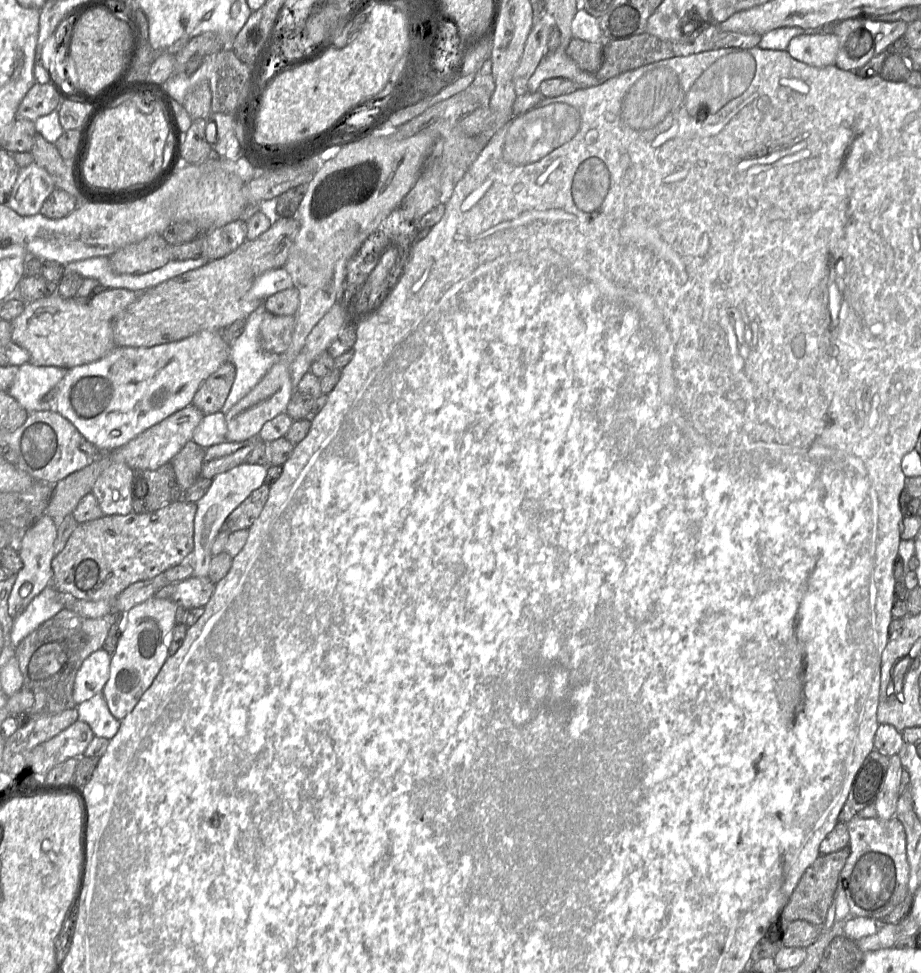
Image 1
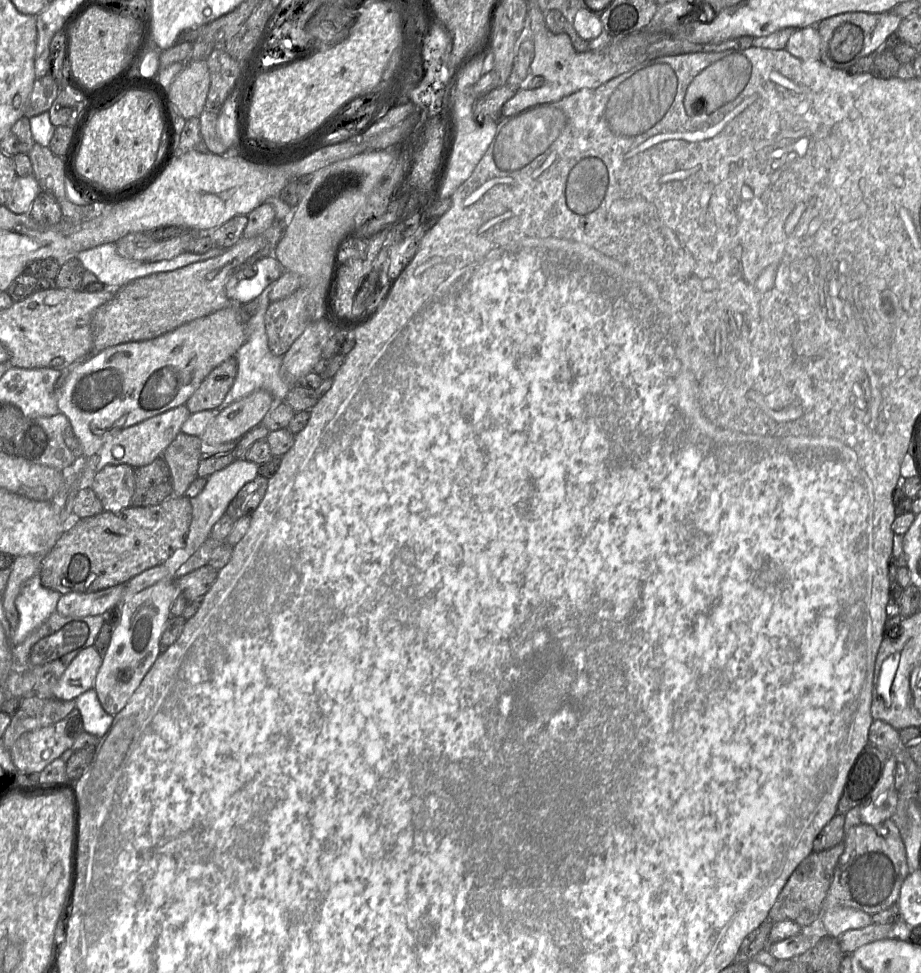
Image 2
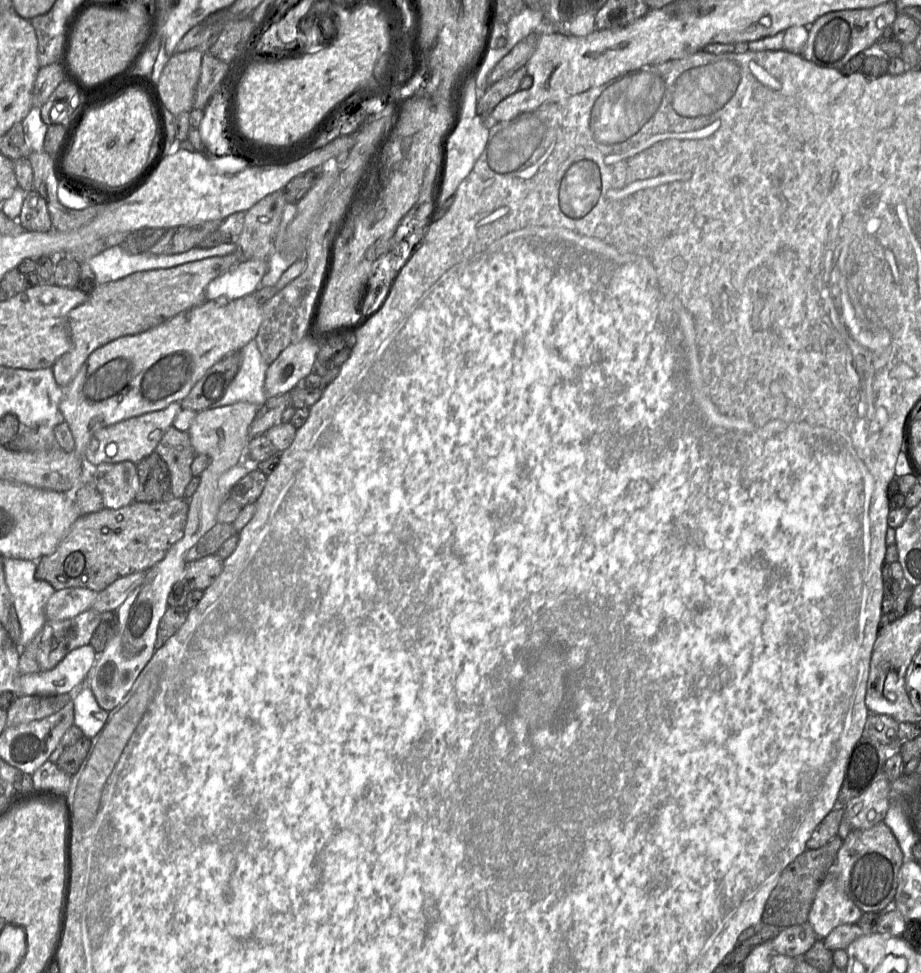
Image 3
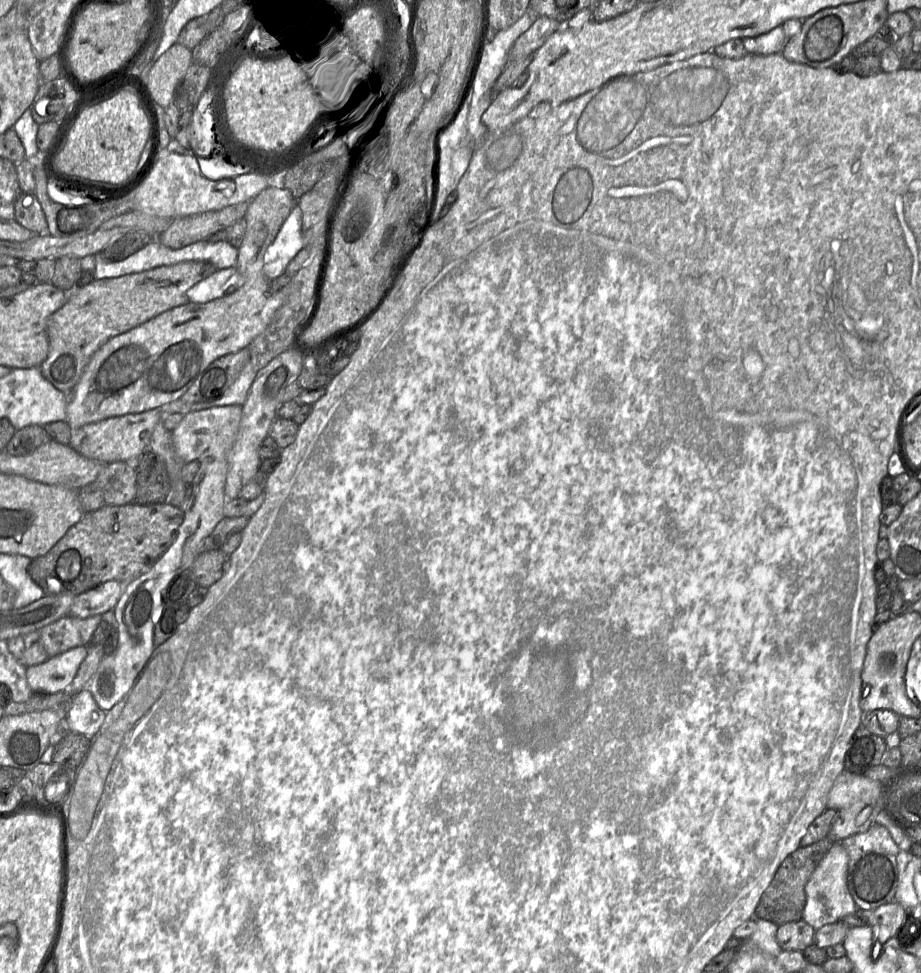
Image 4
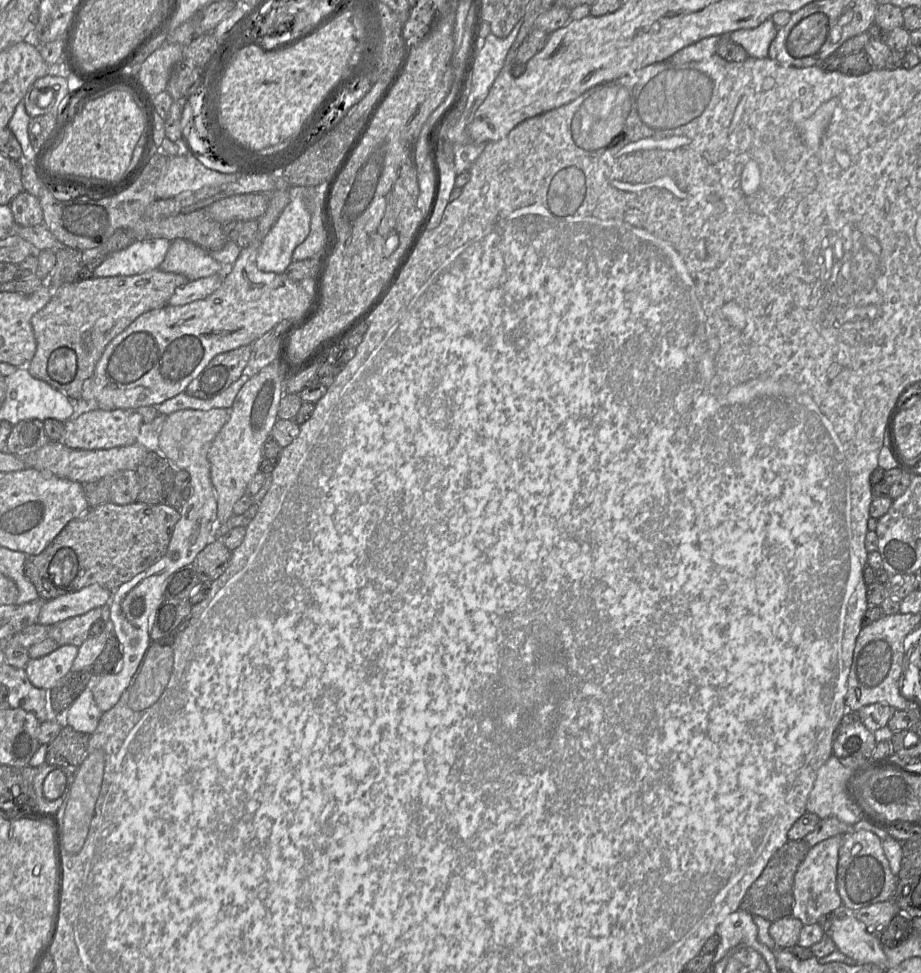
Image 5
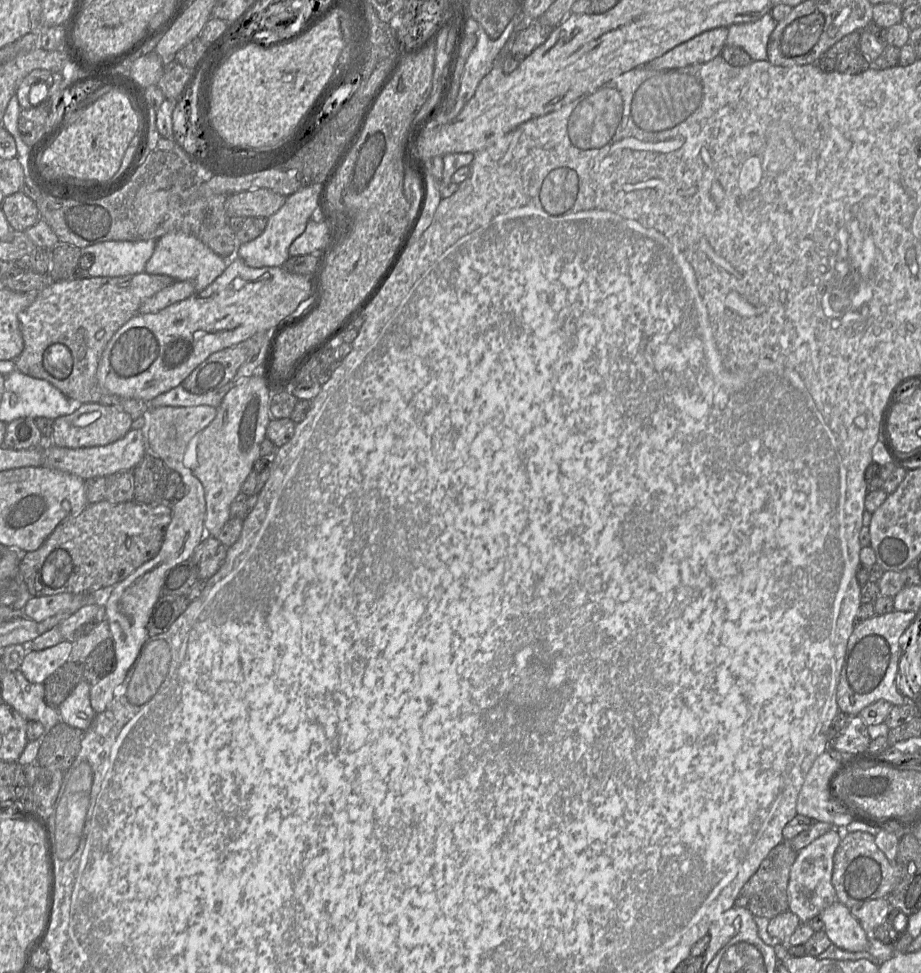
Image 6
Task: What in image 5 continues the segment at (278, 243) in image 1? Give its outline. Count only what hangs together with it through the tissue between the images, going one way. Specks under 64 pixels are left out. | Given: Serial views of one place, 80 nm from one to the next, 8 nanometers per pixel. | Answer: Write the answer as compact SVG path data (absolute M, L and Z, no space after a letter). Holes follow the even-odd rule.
M154 269L132 276L92 277L53 287L50 301L31 318L36 340L36 352L26 365L30 375L63 392L70 400L81 399L84 382L89 379L106 346L137 317L150 310L168 305L170 297L188 278L181 274Z

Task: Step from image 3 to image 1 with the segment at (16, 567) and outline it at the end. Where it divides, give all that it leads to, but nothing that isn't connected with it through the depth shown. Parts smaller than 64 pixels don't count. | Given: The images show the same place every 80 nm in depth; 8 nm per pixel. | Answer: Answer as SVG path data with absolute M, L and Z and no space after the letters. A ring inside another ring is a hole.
M50 585L37 595L14 619L10 633L12 646L16 648L26 636L64 609L64 600Z

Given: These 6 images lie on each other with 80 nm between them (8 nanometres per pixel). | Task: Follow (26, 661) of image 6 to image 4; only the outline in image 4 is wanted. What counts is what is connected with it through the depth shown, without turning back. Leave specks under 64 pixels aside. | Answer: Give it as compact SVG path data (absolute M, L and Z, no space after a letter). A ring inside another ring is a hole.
M79 646L49 657L43 663L26 668L27 681L34 693L67 690L87 655L88 647Z

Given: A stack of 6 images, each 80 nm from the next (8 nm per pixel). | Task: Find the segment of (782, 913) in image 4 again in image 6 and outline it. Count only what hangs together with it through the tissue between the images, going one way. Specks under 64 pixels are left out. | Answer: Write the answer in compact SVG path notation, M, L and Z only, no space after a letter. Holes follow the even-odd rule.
M782 842L774 847L762 861L758 870L751 876L740 890L735 906L745 908L753 916L772 919L777 915L789 911L788 882L790 870L797 858L798 852L788 842Z

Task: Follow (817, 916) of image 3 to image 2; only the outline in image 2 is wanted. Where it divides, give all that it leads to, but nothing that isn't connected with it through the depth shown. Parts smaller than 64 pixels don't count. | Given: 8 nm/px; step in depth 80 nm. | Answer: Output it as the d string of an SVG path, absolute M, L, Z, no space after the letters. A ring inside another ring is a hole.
M823 904L823 912L821 914L821 921L827 935L830 937L837 938L837 939L839 939L839 937L848 930L859 929L859 928L863 928L872 924L871 915L868 913L865 913L862 910L858 910L858 909L850 908L850 907L834 907L834 908L829 908L829 909L824 910L824 904Z

